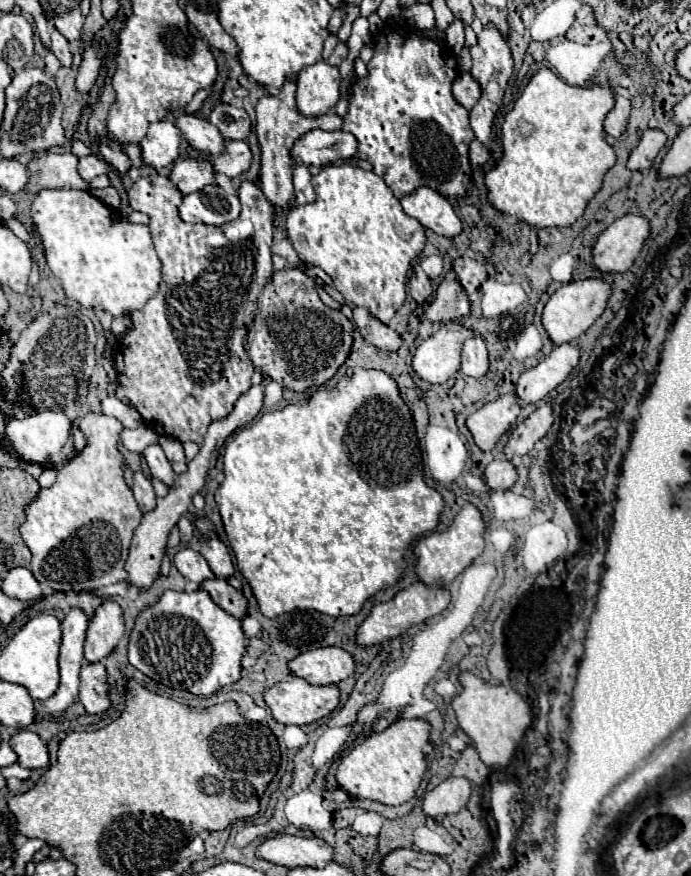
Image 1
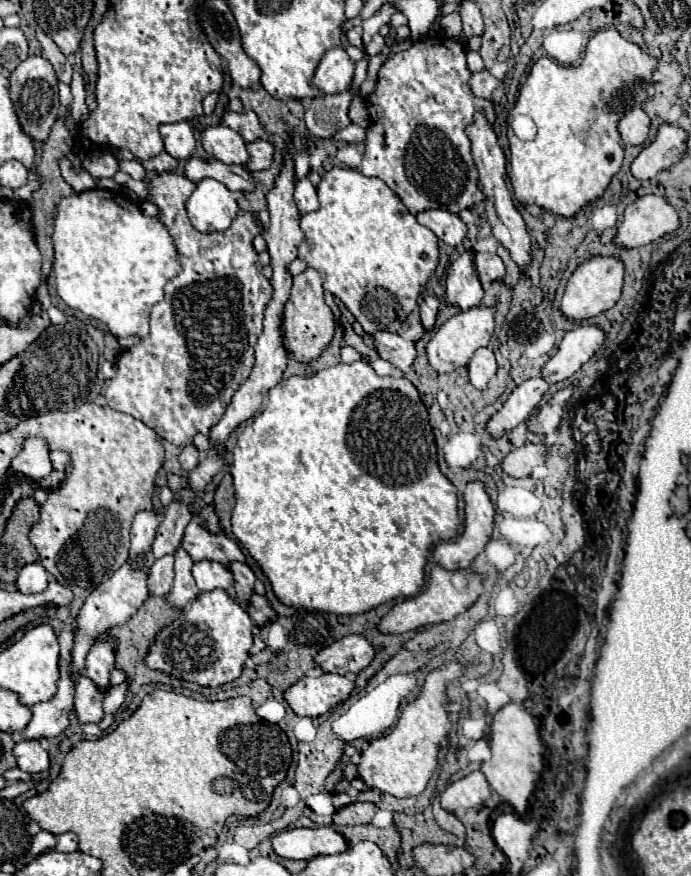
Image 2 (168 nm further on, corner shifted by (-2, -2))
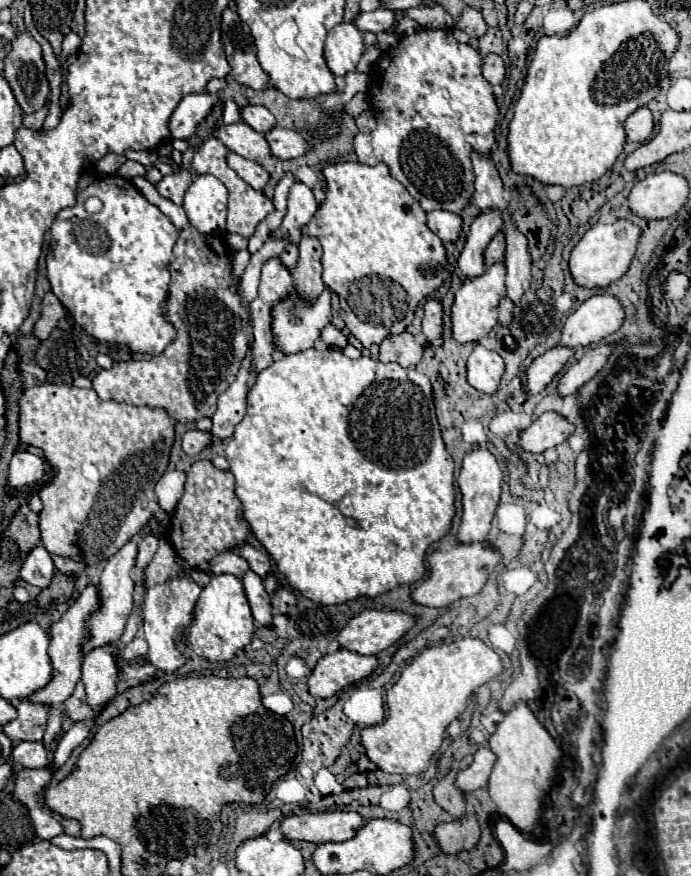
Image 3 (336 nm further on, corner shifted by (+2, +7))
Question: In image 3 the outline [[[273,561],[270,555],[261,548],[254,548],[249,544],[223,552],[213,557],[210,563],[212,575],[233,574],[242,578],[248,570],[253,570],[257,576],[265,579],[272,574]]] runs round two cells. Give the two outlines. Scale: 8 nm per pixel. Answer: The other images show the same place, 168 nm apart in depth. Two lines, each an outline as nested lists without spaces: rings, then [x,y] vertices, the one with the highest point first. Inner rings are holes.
[[[245,543],[241,547],[232,549],[232,552],[246,558],[247,562],[250,562],[250,570],[253,570],[262,579],[272,574],[273,561],[270,559],[270,555],[261,548],[257,549]]]
[[[227,551],[212,558],[210,569],[212,575],[227,573],[243,579],[243,575],[250,569],[250,562],[247,562],[242,555]]]

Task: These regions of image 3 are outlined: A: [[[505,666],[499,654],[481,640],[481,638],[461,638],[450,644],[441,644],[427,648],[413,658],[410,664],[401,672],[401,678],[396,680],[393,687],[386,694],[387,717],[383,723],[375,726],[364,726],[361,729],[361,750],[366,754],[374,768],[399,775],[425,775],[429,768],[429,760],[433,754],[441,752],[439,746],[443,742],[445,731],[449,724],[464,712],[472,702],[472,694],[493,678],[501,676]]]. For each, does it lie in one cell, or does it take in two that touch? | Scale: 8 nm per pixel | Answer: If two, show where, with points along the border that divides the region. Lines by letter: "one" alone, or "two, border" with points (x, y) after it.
A: one

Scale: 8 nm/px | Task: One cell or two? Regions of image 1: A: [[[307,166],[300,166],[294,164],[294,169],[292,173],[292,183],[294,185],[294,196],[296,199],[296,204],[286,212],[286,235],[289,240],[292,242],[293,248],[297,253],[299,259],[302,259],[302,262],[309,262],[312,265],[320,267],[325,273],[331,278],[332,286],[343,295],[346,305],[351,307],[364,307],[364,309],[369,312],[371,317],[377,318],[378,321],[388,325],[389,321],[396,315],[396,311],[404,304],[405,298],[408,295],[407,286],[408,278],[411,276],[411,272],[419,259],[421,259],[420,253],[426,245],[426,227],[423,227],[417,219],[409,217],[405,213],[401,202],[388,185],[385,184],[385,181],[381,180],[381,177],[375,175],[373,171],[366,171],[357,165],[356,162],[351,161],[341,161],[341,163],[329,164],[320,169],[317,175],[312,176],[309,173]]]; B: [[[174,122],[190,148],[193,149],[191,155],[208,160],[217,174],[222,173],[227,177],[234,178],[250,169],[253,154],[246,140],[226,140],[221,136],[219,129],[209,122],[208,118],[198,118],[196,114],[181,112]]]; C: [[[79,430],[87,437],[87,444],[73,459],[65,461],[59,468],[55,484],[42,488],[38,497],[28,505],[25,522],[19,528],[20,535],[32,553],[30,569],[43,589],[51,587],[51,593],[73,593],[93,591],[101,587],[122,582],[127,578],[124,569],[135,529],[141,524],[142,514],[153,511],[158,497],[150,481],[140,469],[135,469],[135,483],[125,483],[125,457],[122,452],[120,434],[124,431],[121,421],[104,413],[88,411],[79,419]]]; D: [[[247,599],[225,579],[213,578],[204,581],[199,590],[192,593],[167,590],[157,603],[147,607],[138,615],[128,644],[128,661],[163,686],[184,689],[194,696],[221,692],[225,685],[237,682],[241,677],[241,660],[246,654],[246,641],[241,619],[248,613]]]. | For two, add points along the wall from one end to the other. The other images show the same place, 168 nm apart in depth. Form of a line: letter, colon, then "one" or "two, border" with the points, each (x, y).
A: two, border (312, 176), (311, 183), (316, 198), (312, 202), (295, 205)
B: two, border (226, 140), (224, 142), (225, 150), (221, 154), (208, 154), (198, 149), (193, 151)
C: two, border (131, 483), (131, 492), (141, 514)
D: two, border (199, 588), (206, 590), (224, 610), (240, 620)

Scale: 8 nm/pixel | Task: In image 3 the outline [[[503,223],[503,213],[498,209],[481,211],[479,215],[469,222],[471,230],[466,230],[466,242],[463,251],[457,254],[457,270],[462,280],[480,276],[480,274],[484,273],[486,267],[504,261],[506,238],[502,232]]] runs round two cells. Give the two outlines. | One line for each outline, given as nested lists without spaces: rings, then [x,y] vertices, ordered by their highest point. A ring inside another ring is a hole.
[[[498,209],[481,211],[469,222],[471,230],[466,230],[466,242],[463,251],[457,254],[457,270],[462,280],[471,279],[484,273],[486,269],[485,249],[495,234],[502,231],[503,223],[503,213]]]
[[[502,231],[495,234],[494,238],[491,239],[487,249],[484,252],[484,261],[486,267],[495,264],[496,262],[504,261],[506,251],[506,238]]]

